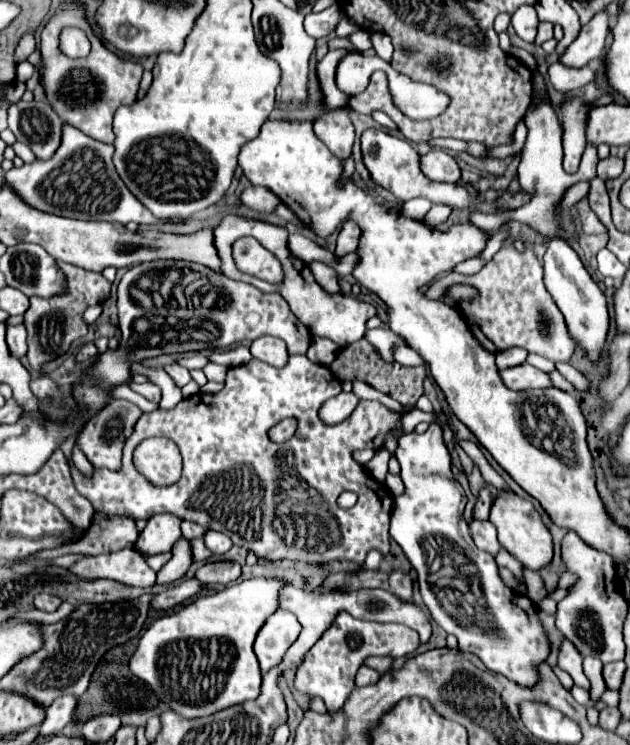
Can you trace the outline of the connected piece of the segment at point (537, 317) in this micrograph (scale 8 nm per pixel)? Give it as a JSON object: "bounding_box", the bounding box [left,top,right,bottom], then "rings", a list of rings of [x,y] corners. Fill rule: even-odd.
{"bounding_box":[428,244,574,362],"rings":[[[512,244],[502,246],[478,274],[460,276],[450,272],[444,278],[438,278],[428,288],[428,298],[442,302],[448,288],[456,284],[466,284],[478,290],[476,298],[460,302],[460,310],[466,316],[464,320],[468,322],[472,334],[488,352],[496,354],[498,350],[520,346],[552,362],[568,362],[574,354],[572,336],[568,334],[562,312],[544,286],[544,270],[534,248],[518,252]]]}

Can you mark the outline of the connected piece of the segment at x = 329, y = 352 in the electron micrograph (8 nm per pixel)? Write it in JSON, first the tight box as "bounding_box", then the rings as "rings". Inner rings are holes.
{"bounding_box":[306,338,340,366],"rings":[[[312,338],[312,344],[310,344],[306,356],[308,356],[312,362],[330,366],[332,360],[336,358],[338,350],[340,350],[340,346],[334,344],[332,340],[328,340],[328,338]]]}

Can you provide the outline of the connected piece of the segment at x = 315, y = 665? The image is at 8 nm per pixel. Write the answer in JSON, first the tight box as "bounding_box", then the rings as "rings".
{"bounding_box":[296,614,420,712],"rings":[[[338,614],[334,626],[330,626],[328,632],[322,634],[322,638],[314,644],[314,648],[310,648],[304,656],[304,662],[300,666],[300,670],[296,672],[296,688],[302,690],[308,696],[318,696],[324,700],[328,712],[336,712],[344,706],[344,702],[348,700],[348,694],[354,690],[354,676],[358,672],[358,668],[362,666],[362,662],[368,656],[390,656],[390,658],[400,658],[406,656],[410,652],[414,652],[420,646],[418,634],[414,630],[408,630],[406,626],[396,626],[396,624],[378,624],[378,622],[360,622],[356,618],[352,618],[350,614]]]}

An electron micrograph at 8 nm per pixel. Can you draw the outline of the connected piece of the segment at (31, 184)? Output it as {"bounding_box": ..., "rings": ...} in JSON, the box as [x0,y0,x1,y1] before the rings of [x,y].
{"bounding_box":[8,124,158,226],"rings":[[[64,124],[62,144],[50,160],[34,160],[22,168],[8,170],[8,184],[34,208],[48,214],[78,218],[78,220],[104,220],[128,224],[136,222],[138,226],[158,222],[144,206],[132,196],[132,192],[120,180],[112,164],[114,146],[102,144],[78,128]]]}

